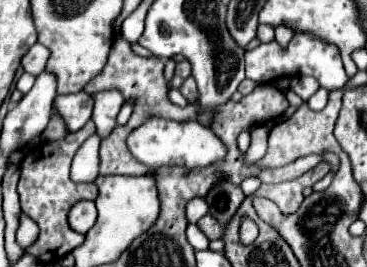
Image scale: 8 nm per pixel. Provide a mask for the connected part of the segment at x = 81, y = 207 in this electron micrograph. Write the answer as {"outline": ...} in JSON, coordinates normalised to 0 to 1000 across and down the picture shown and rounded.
{"outline":[[[215,753],[188,790],[188,843],[213,873],[232,876],[264,820],[264,783],[253,753]]]}

